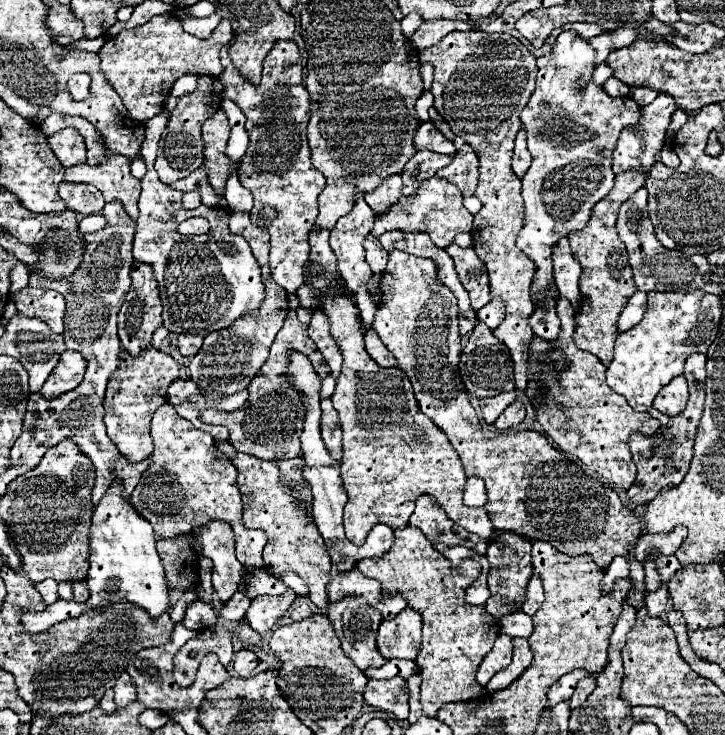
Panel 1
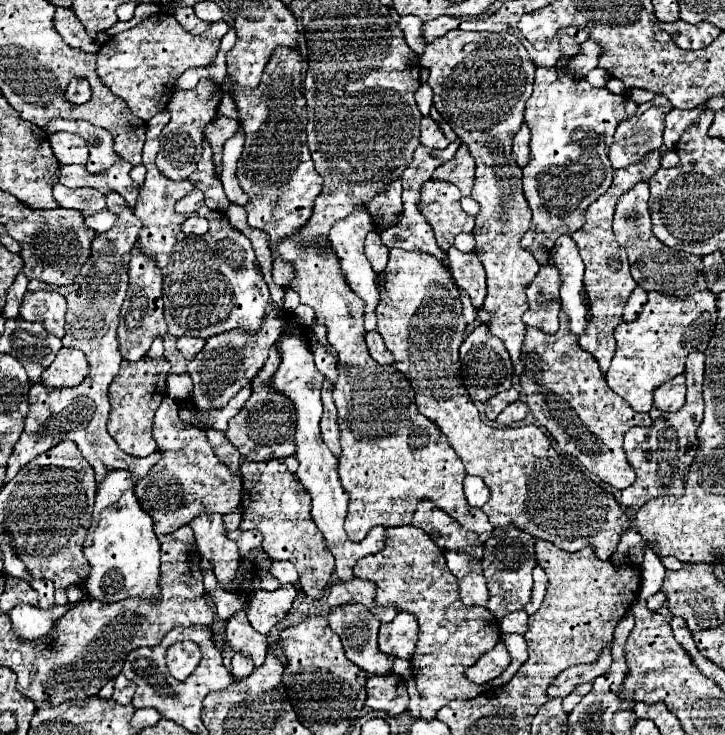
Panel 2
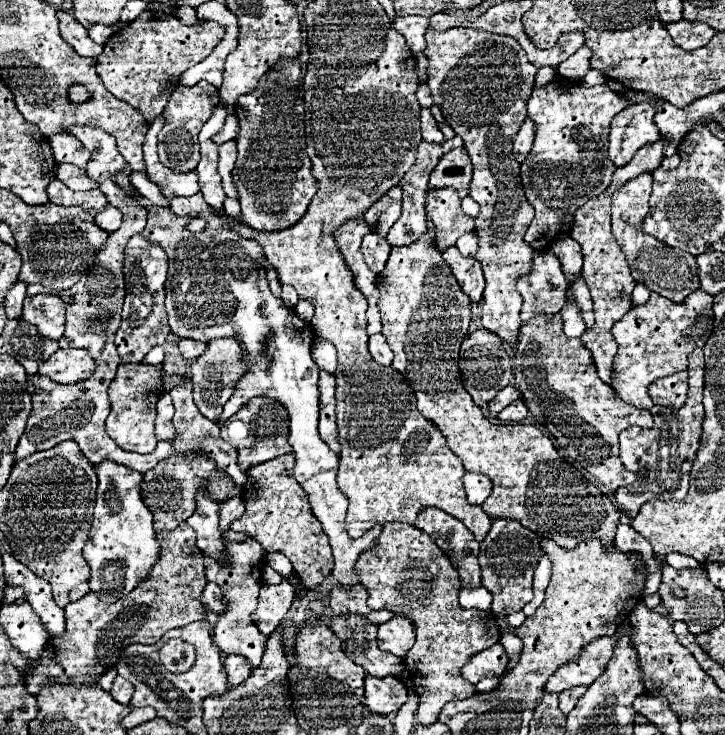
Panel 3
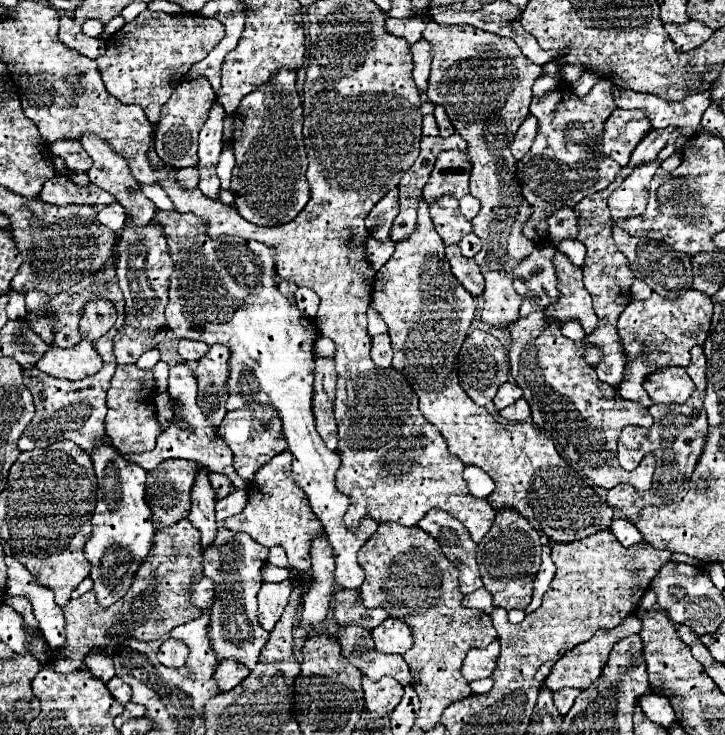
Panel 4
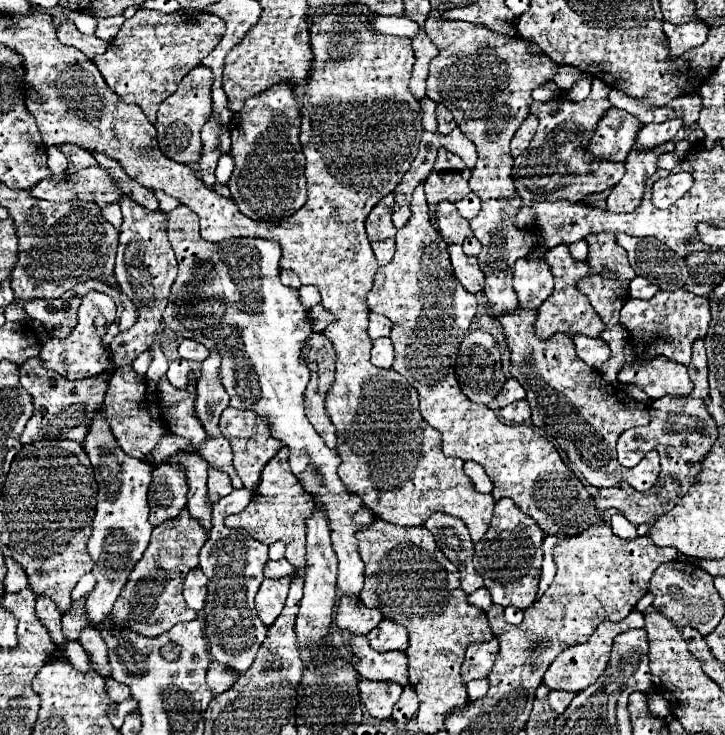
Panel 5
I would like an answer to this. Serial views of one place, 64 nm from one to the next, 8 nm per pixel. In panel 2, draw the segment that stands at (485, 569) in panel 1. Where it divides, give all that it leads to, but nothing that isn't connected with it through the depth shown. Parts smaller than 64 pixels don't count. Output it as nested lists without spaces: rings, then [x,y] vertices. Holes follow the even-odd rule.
[[[478,560],[480,568],[470,568],[466,576],[460,578],[460,598],[466,606],[486,606],[488,604],[488,588],[482,574],[482,562]]]

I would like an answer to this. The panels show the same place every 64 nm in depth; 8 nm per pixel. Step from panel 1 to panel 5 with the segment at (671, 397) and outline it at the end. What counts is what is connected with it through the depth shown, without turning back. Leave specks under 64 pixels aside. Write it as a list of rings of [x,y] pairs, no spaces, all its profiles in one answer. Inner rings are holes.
[[[664,356],[648,364],[626,364],[618,374],[622,384],[636,384],[642,388],[652,400],[664,396],[688,396],[692,392],[692,380],[688,370],[682,364],[670,362]]]

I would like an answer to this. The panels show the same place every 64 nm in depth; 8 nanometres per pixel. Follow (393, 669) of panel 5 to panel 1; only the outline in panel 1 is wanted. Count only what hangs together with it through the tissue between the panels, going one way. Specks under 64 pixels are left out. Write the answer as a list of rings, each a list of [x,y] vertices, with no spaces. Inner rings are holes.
[[[346,596],[344,600],[338,600],[336,604],[328,606],[328,618],[334,624],[336,636],[342,642],[342,650],[348,652],[348,656],[352,658],[352,662],[360,670],[364,670],[364,668],[378,668],[378,666],[382,666],[386,662],[380,656],[378,648],[376,648],[376,630],[378,630],[380,622],[382,622],[382,616],[366,600],[360,600],[358,596]]]

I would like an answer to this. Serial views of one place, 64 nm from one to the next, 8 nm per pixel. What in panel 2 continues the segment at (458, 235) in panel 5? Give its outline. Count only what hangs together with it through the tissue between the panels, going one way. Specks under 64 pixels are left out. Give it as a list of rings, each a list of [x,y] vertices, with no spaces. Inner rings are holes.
[[[428,180],[422,184],[418,208],[432,226],[436,244],[442,250],[448,250],[454,244],[456,234],[472,232],[474,228],[474,216],[462,210],[460,198],[460,190],[450,182]]]

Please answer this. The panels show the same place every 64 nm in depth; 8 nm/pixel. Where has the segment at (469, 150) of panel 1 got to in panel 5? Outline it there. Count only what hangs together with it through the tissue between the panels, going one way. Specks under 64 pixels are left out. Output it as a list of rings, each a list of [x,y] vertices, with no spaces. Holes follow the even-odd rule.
[[[440,148],[436,164],[434,164],[428,180],[424,182],[424,192],[426,192],[426,198],[428,198],[432,224],[436,224],[434,210],[436,210],[440,200],[458,202],[466,194],[470,194],[470,188],[468,188],[470,172],[472,170],[462,162],[460,156]]]

